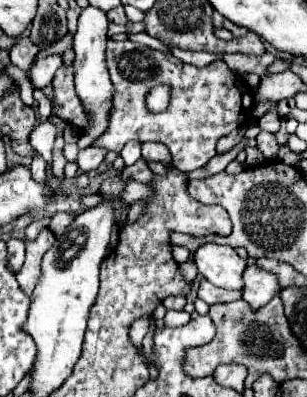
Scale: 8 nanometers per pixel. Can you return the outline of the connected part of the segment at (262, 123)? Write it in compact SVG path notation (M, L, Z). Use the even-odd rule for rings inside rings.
M269 111L257 120L259 127L272 134L276 134L280 128L280 116L274 111Z

